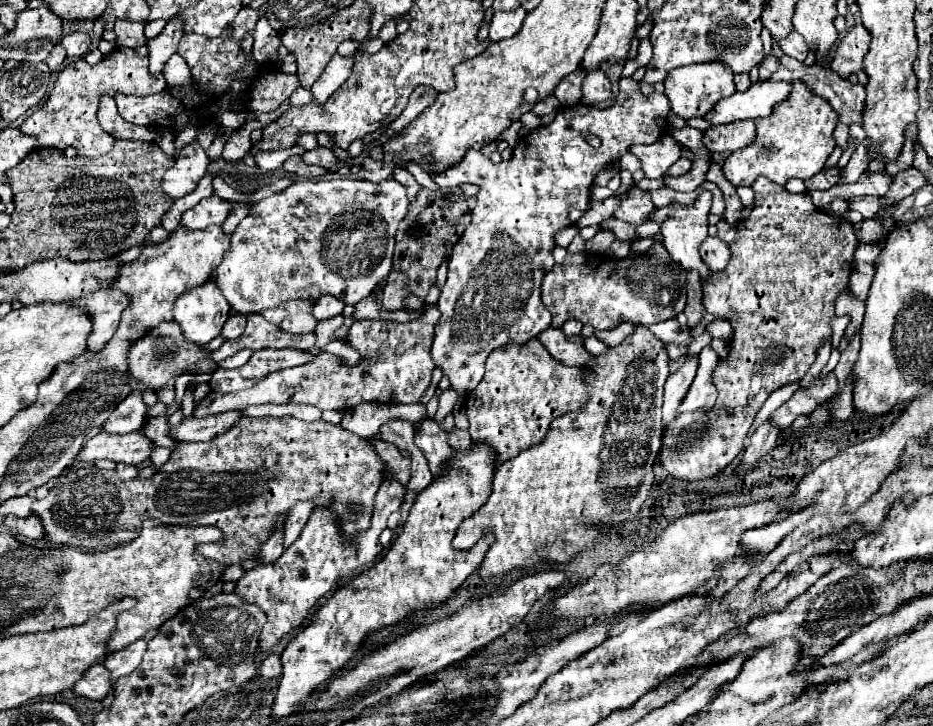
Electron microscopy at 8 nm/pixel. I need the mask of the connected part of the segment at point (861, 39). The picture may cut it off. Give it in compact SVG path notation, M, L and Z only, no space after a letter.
M863 25L851 27L835 49L831 69L841 77L849 77L851 73L863 69L863 57L867 49L869 49L869 31Z

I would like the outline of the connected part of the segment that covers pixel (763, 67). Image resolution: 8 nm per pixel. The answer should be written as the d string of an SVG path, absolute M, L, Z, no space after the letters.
M771 51L765 59L763 59L763 63L759 65L759 79L761 81L767 81L769 77L771 77L771 73L775 73L777 69L779 69L779 57L775 55L775 51Z

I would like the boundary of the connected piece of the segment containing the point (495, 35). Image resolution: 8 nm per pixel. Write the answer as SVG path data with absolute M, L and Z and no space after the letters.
M517 7L517 9L507 11L507 13L505 11L493 13L491 25L489 25L489 39L495 43L495 41L501 41L501 39L513 37L521 29L525 15L527 15L527 11L523 7Z

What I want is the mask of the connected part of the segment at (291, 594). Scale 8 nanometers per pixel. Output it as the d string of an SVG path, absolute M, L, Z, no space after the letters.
M391 477L385 479L375 495L371 527L367 531L363 531L361 535L357 535L351 541L351 545L341 543L339 529L335 525L335 515L329 509L315 507L315 511L309 517L307 525L303 527L299 539L273 565L259 565L259 567L247 571L237 581L237 585L235 585L237 597L241 597L243 601L249 601L253 605L259 605L267 615L267 623L261 629L261 637L259 637L259 647L263 651L273 649L283 639L283 635L291 633L293 629L299 629L303 625L303 621L309 617L311 609L317 607L319 599L325 593L335 591L341 583L345 583L345 577L351 579L359 571L363 571L379 561L381 551L383 551L383 547L379 543L379 535L387 527L389 515L399 509L403 497L405 497L403 485Z

